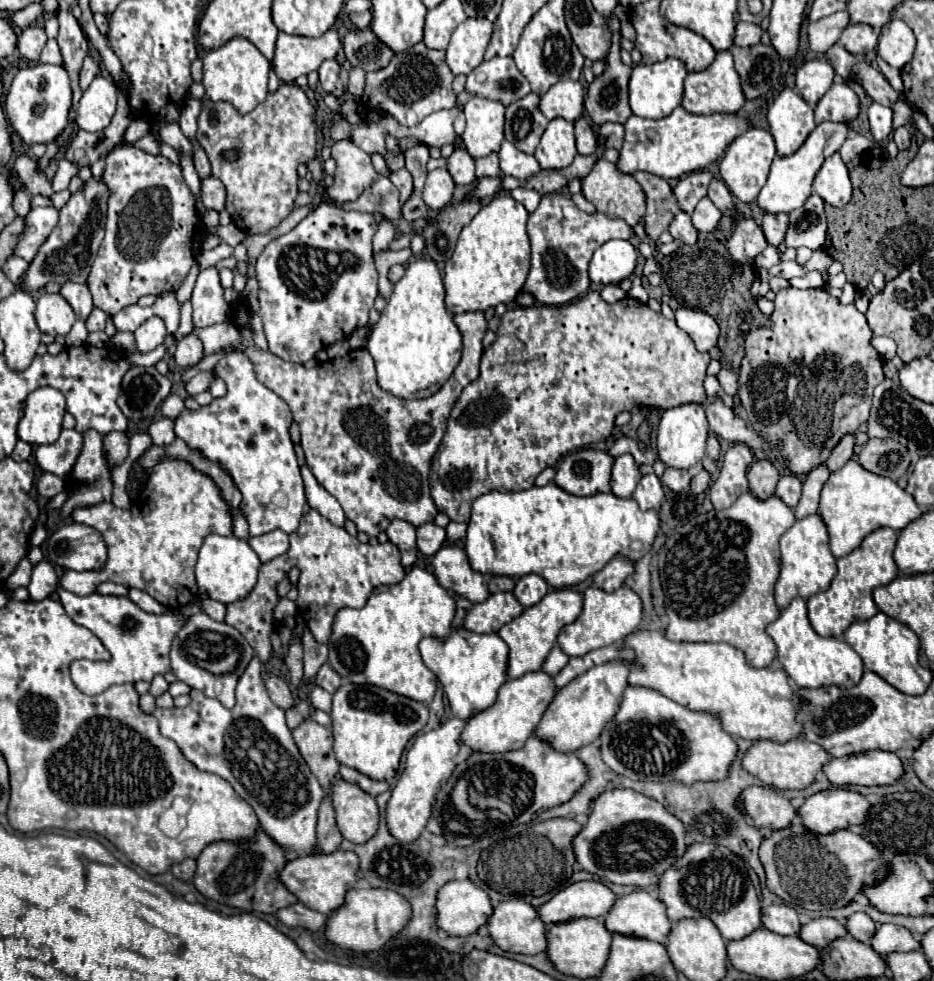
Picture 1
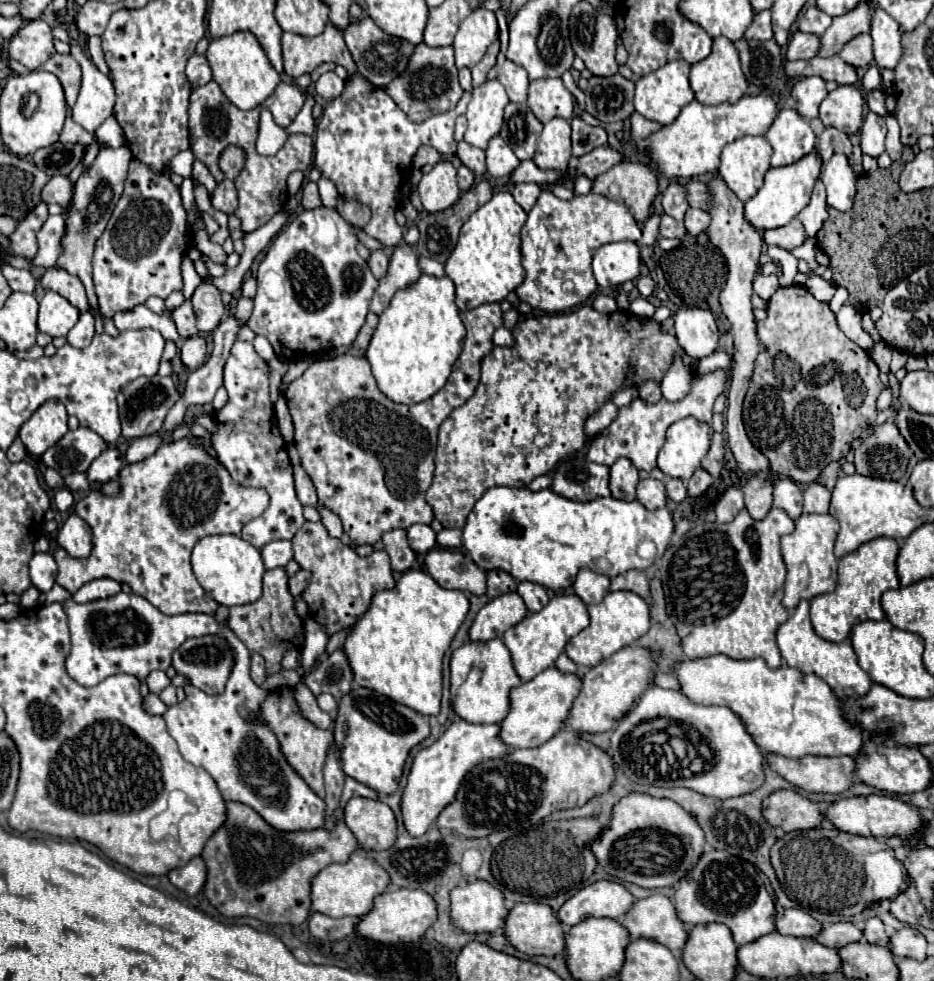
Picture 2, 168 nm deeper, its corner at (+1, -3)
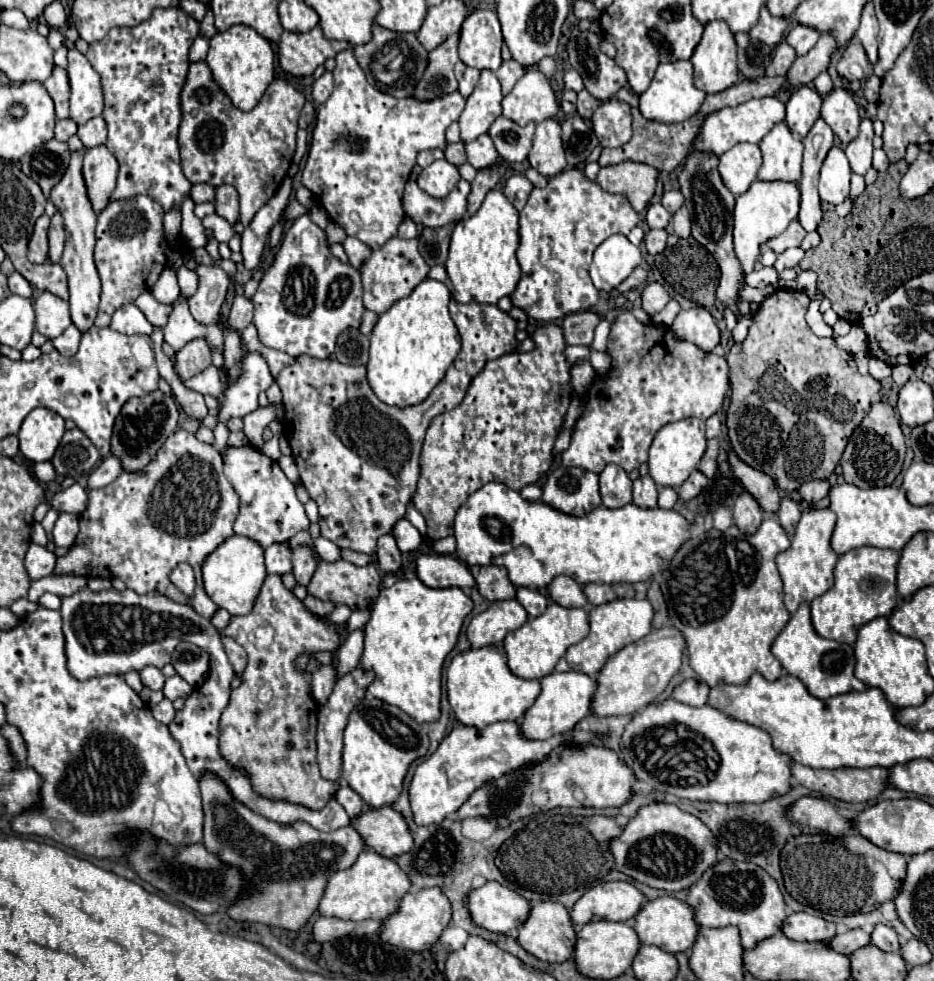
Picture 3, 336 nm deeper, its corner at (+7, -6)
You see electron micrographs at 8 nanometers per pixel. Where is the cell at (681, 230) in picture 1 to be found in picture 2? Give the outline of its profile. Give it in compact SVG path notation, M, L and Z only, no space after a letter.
M662 215L660 235L662 235L662 237L678 237L678 239L682 239L682 237L686 235L686 227L684 227L682 221L672 219L670 215Z

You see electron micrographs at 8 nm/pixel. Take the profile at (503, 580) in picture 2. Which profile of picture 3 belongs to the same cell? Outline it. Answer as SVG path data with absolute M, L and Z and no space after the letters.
M482 566L476 576L478 592L494 602L494 600L510 600L516 596L516 586L508 580L504 566Z

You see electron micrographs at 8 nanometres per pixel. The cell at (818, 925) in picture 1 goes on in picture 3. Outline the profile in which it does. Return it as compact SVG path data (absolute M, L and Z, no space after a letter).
M848 930L844 934L836 934L830 940L830 948L840 954L846 954L846 956L866 944L870 944L870 934L864 930Z

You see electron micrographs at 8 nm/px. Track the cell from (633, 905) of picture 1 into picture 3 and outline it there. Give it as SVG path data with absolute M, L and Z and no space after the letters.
M662 896L642 904L640 912L634 916L634 930L642 944L652 944L670 954L676 954L692 948L698 934L698 924L694 922L694 910L690 910L690 906L672 896Z

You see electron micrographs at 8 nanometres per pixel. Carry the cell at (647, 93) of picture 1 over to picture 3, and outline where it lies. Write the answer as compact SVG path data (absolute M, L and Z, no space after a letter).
M680 60L680 62L666 62L660 64L650 88L640 96L640 112L644 118L654 120L654 122L662 122L662 124L674 124L674 122L682 122L692 118L702 102L704 102L704 92L700 92L698 88L694 88L692 82L692 64L688 60Z

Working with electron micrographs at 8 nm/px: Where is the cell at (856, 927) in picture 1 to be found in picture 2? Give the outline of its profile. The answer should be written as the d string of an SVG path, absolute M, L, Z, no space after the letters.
M878 917L868 919L864 927L864 939L872 945L890 945L890 937L884 931L884 923Z

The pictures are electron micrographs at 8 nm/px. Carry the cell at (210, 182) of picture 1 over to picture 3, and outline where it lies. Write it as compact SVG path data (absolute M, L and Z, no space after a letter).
M222 184L216 188L216 214L226 218L230 224L234 224L238 220L238 192L234 190L234 186Z

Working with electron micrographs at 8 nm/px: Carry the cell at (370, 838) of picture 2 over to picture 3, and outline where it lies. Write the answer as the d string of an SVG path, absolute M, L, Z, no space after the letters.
M392 806L370 808L350 820L364 844L376 850L380 856L396 858L412 848L408 826Z

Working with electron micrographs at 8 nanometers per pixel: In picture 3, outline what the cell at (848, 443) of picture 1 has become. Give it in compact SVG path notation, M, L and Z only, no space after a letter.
M810 480L810 482L804 482L798 492L806 502L818 502L828 496L828 490L830 490L828 480Z

